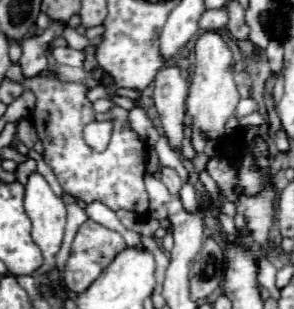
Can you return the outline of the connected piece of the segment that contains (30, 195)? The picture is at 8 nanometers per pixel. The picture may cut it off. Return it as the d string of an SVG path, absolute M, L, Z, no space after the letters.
M32 173L26 183L24 211L32 221L32 241L40 247L44 255L44 265L38 273L48 273L56 269L54 257L62 245L64 225L66 225L66 205L54 195L46 179Z

